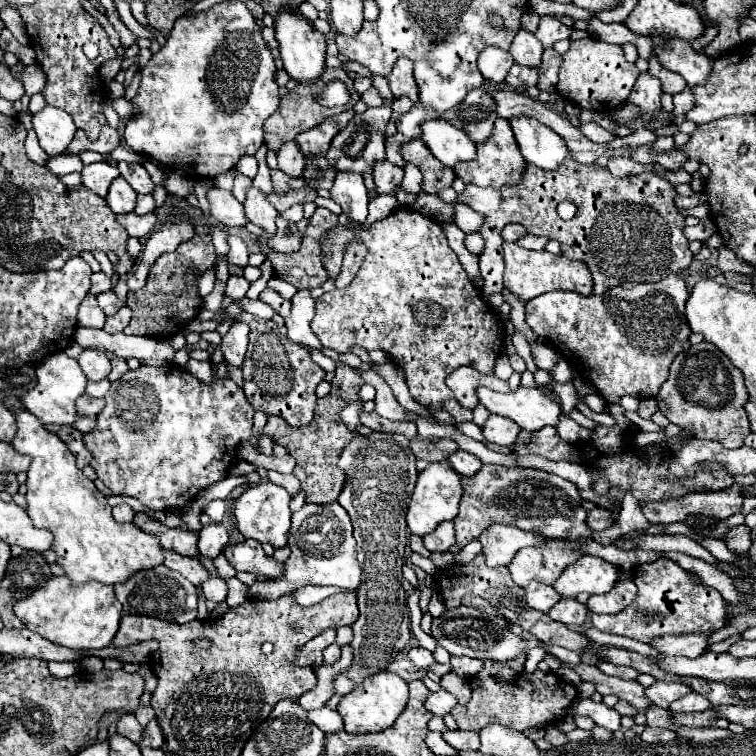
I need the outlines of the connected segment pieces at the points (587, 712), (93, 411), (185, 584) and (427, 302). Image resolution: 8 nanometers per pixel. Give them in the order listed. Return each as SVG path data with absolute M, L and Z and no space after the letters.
M578 698L570 708L568 708L570 716L588 716L592 718L598 726L610 730L610 732L616 732L620 730L620 714L612 708L608 708L606 704L602 702L594 702L594 700L584 700L584 698Z
M84 394L82 398L78 398L78 412L82 416L98 416L104 408L104 400L102 398L92 398L88 394Z
M154 566L150 570L138 570L134 572L126 582L114 586L118 600L124 606L124 614L140 614L140 616L152 616L152 618L162 618L168 622L178 622L186 624L196 620L196 606L198 606L198 596L196 596L196 586L180 576L174 570L168 570L166 566Z
M400 206L392 216L374 222L368 230L352 230L346 238L348 244L352 240L360 240L368 248L368 254L350 286L344 290L324 292L316 298L316 316L310 324L312 332L318 336L322 346L328 346L338 354L348 352L352 344L366 350L388 352L392 362L406 372L406 384L418 404L446 408L456 422L472 420L472 410L466 410L456 402L444 380L458 366L472 366L478 372L492 374L496 358L504 348L504 322L482 300L480 290L460 266L456 254L448 246L442 226L418 210Z

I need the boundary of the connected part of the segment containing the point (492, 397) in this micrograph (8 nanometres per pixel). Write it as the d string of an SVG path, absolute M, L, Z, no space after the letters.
M476 388L478 402L486 406L490 414L506 416L514 420L522 430L534 432L544 426L556 426L560 416L560 402L556 396L548 396L542 388L516 388L500 394L490 388Z

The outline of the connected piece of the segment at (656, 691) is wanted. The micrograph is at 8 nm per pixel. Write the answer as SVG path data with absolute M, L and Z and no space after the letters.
M654 682L650 688L644 690L646 692L646 698L660 706L660 708L670 708L670 704L678 698L682 698L684 694L690 692L688 686L680 684L680 682Z

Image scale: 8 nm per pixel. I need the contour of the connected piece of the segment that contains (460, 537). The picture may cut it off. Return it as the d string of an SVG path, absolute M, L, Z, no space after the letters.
M484 464L474 476L462 476L462 502L460 512L454 518L456 542L466 546L476 540L490 524L514 524L522 530L534 530L542 538L556 540L590 540L594 530L586 524L588 510L582 506L582 498L576 486L556 474L548 474L534 468L514 468Z

